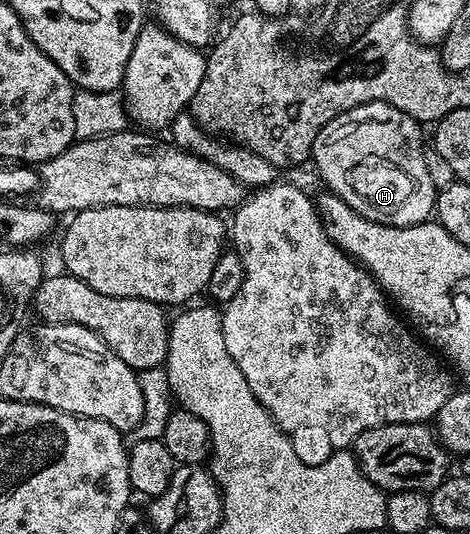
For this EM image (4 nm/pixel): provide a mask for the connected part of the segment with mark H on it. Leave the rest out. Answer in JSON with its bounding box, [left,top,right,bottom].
[311,102,438,226]

